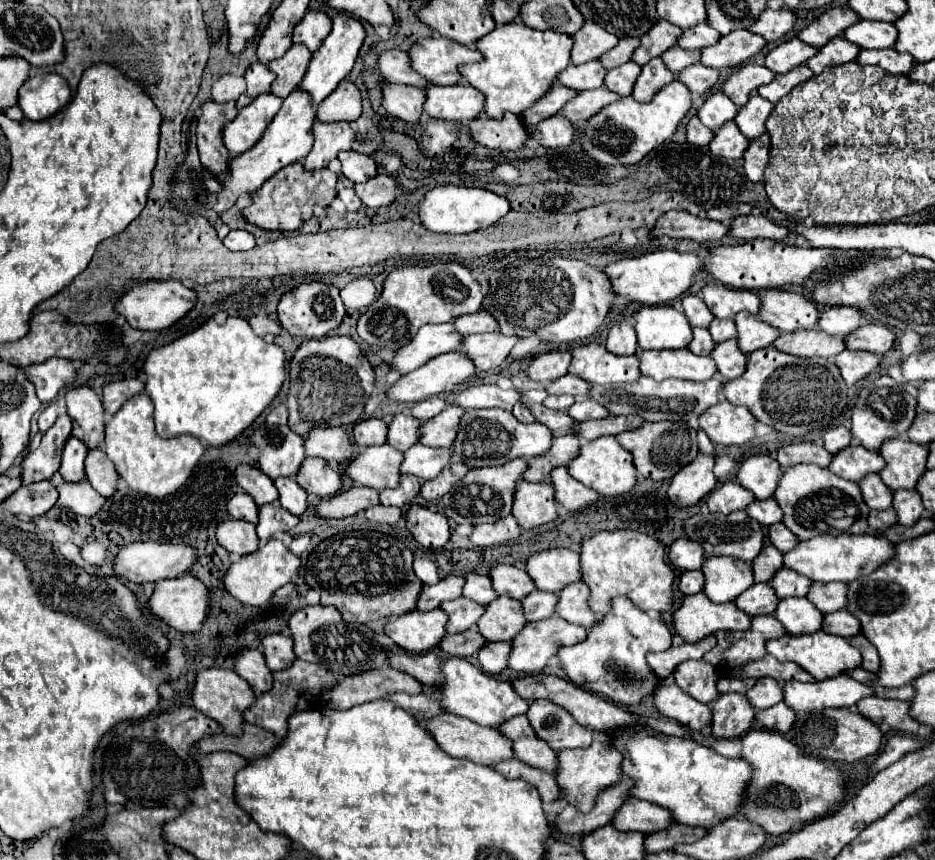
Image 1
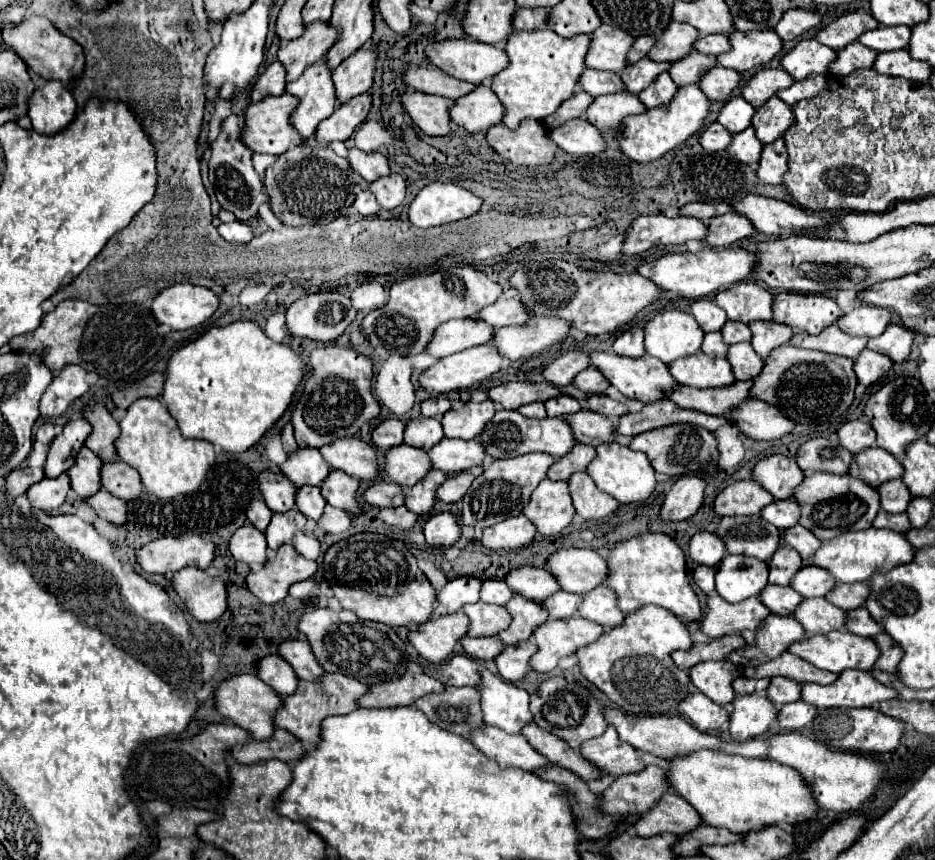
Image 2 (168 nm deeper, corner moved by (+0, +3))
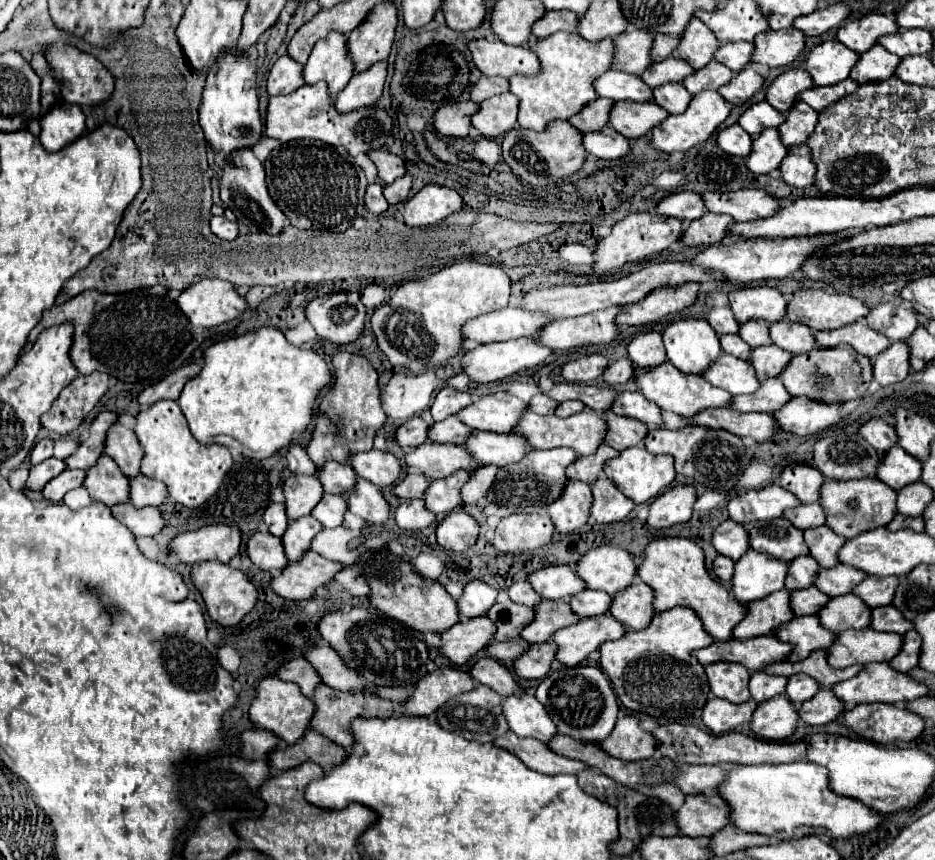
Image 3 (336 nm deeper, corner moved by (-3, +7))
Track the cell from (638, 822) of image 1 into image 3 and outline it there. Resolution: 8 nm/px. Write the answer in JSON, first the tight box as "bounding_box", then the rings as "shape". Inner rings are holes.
{"bounding_box":[674,794,730,836],"shape":[[[688,794],[676,810],[674,820],[684,836],[714,836],[728,824],[730,806],[716,794]]]}

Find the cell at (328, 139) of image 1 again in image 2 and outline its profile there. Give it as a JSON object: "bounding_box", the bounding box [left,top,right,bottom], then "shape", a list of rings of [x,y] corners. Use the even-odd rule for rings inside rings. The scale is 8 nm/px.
{"bounding_box":[315,94,371,146],"shape":[[[369,94],[355,96],[347,104],[337,106],[335,112],[319,124],[319,128],[315,132],[315,140],[323,146],[329,146],[331,142],[349,140],[349,136],[355,132],[355,128],[367,118],[369,108],[371,108]]]}

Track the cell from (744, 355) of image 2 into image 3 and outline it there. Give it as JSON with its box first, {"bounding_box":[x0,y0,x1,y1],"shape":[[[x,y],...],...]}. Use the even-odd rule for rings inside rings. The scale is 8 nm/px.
{"bounding_box":[750,344,792,382],"shape":[[[774,344],[752,348],[752,354],[750,354],[750,360],[756,368],[756,376],[760,382],[778,376],[782,368],[786,368],[790,358],[792,358],[790,352],[784,352],[782,348],[776,348]]]}

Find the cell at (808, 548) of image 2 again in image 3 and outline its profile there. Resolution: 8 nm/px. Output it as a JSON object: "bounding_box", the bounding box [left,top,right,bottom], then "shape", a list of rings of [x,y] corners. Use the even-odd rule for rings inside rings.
{"bounding_box":[804,526,846,568],"shape":[[[828,526],[804,530],[804,540],[810,548],[810,556],[814,556],[822,568],[834,568],[840,564],[838,552],[842,544],[846,544],[846,538],[838,536]]]}

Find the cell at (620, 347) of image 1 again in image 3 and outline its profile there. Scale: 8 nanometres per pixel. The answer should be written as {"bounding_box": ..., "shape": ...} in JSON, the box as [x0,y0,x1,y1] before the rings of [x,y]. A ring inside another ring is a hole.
{"bounding_box":[628,332,666,375],"shape":[[[658,332],[638,334],[628,342],[628,356],[635,366],[636,375],[649,368],[656,368],[656,364],[664,364],[666,350],[662,344],[662,336]]]}

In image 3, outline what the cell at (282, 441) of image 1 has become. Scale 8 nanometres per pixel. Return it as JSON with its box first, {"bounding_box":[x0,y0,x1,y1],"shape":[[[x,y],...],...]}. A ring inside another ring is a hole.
{"bounding_box":[318,462,356,494],"shape":[[[326,462],[318,478],[324,486],[324,492],[330,492],[330,494],[346,494],[356,484],[354,468],[338,462]]]}

